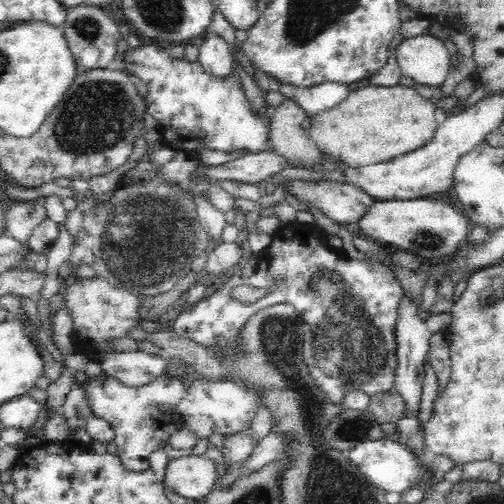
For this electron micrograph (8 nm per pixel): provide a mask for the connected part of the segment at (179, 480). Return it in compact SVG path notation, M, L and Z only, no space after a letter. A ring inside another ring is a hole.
M184 454L171 459L166 466L164 486L192 500L208 496L217 483L218 466L203 454Z

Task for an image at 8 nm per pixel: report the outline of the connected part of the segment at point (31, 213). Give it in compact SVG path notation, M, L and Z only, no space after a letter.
M37 201L12 203L9 212L8 234L26 242L34 228L49 219L46 208Z

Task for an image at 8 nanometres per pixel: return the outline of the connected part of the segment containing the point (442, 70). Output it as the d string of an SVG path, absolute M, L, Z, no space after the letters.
M425 33L411 38L404 38L394 50L401 74L412 78L415 84L439 86L445 81L451 67L452 52L444 45L444 40Z

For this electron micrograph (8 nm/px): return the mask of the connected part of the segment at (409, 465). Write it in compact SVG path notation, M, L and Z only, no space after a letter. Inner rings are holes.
M387 436L359 442L349 452L349 461L364 474L368 482L386 492L399 492L401 494L408 485L411 485L417 474L421 473L415 456Z

